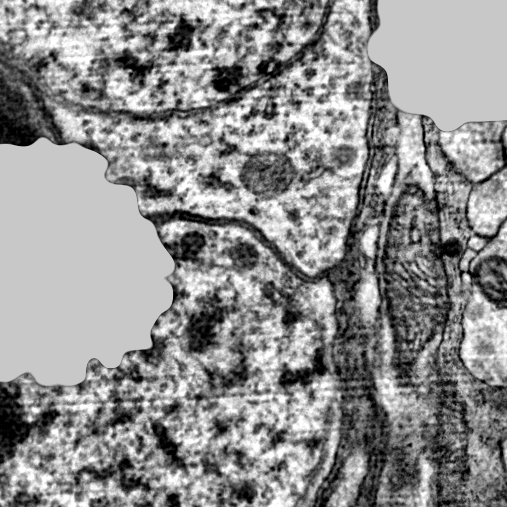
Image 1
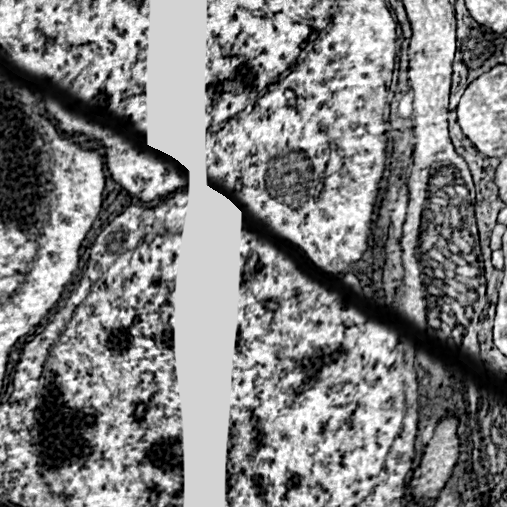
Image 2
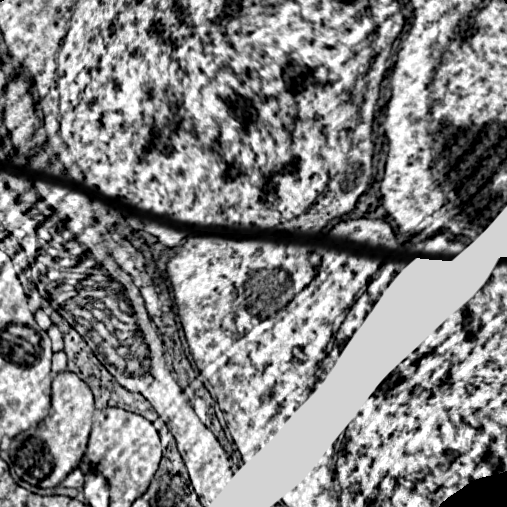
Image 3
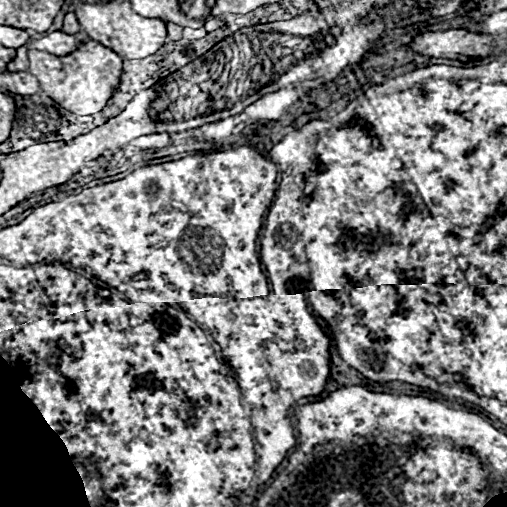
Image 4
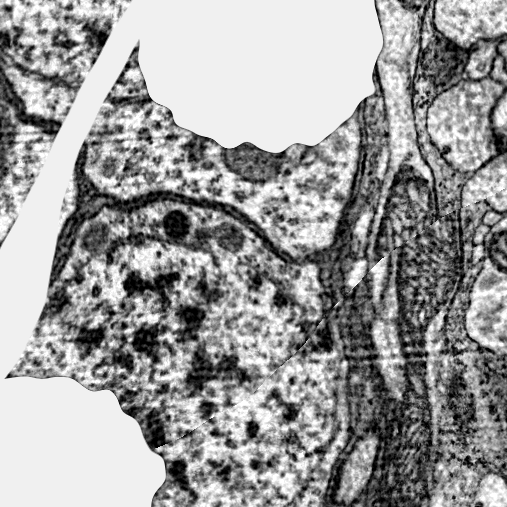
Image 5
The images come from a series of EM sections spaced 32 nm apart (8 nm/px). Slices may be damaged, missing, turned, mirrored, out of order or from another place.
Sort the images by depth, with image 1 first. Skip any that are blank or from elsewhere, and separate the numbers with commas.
1, 4, 5, 3, 2

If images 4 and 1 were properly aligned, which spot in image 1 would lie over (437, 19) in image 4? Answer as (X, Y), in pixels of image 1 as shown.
(375, 486)

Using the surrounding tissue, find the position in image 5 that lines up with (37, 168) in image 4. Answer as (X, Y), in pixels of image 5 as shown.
(397, 42)

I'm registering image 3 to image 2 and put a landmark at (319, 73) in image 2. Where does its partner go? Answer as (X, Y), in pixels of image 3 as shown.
(285, 389)

